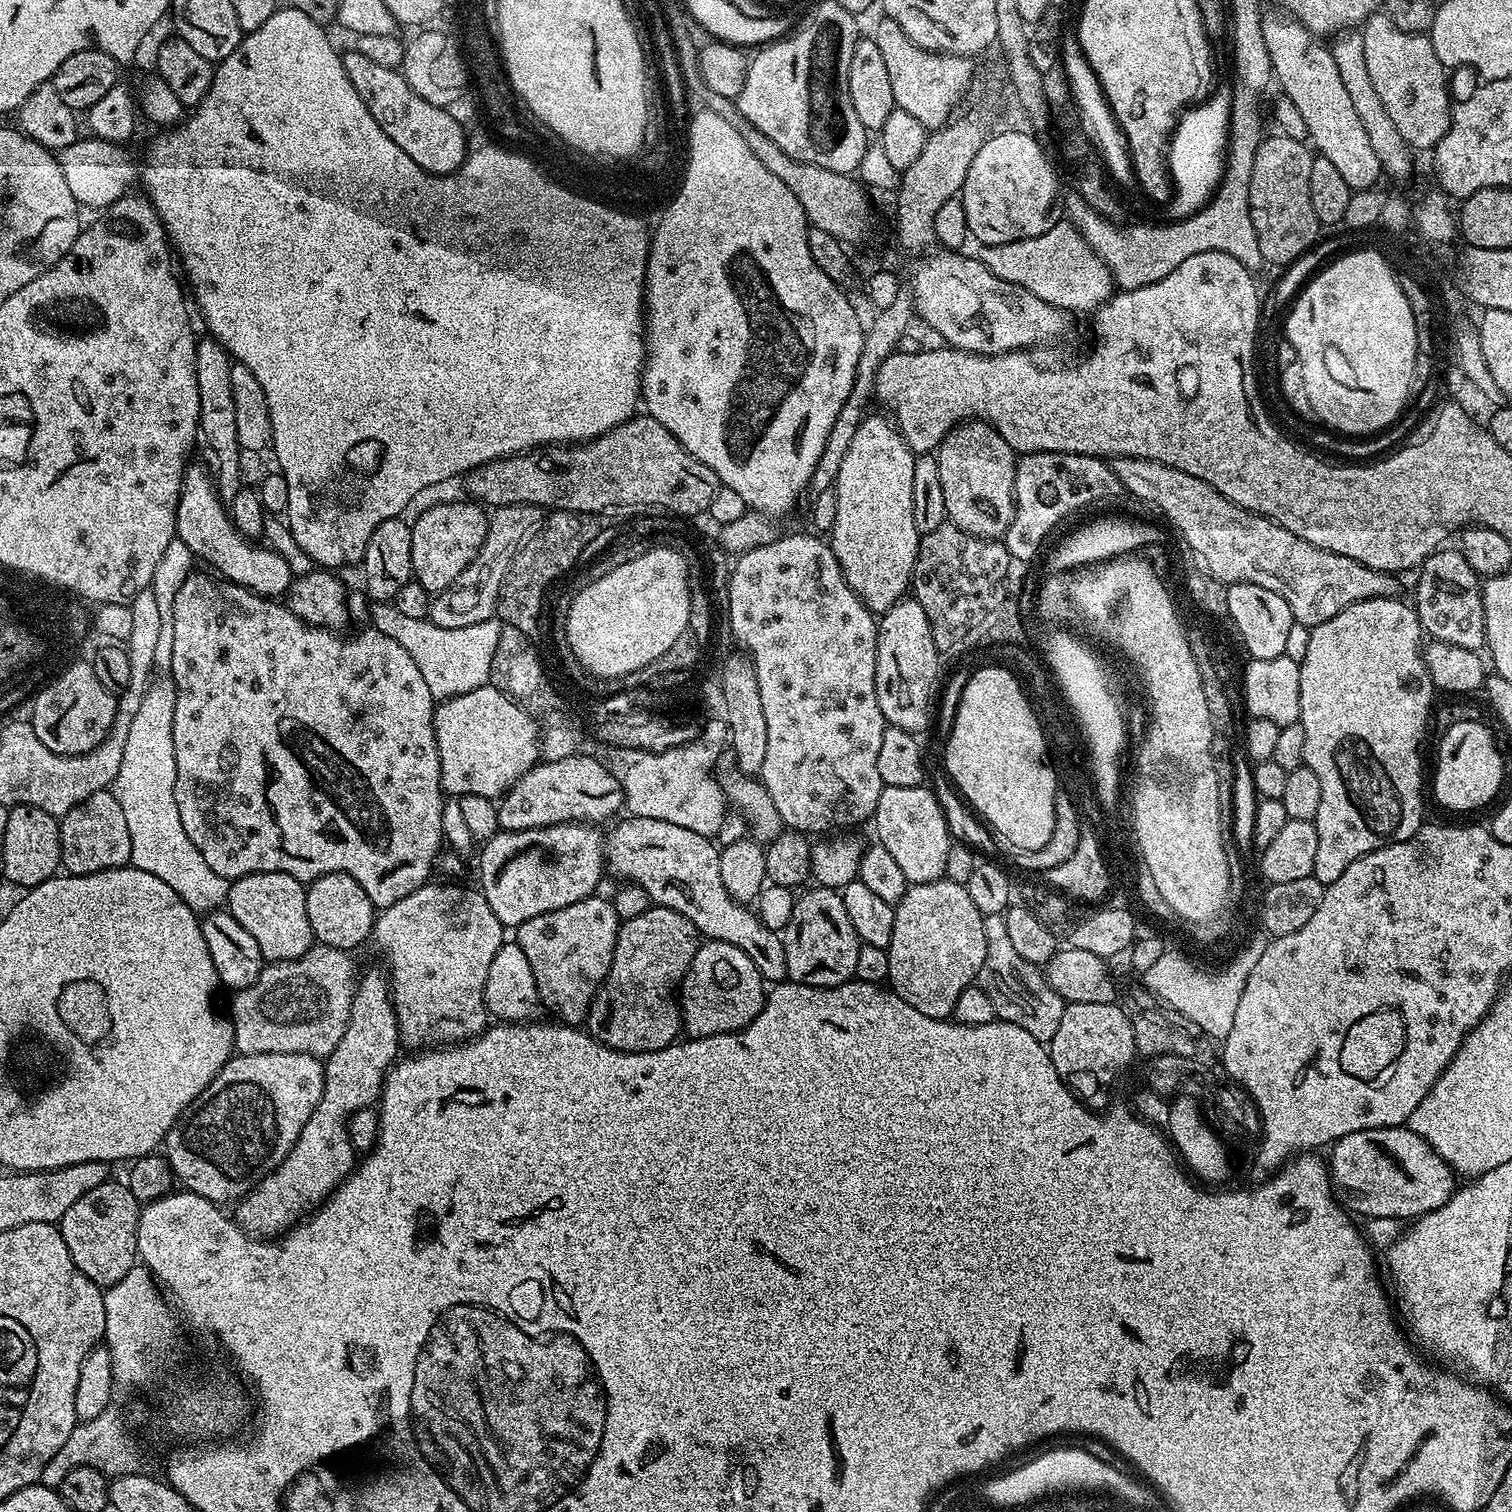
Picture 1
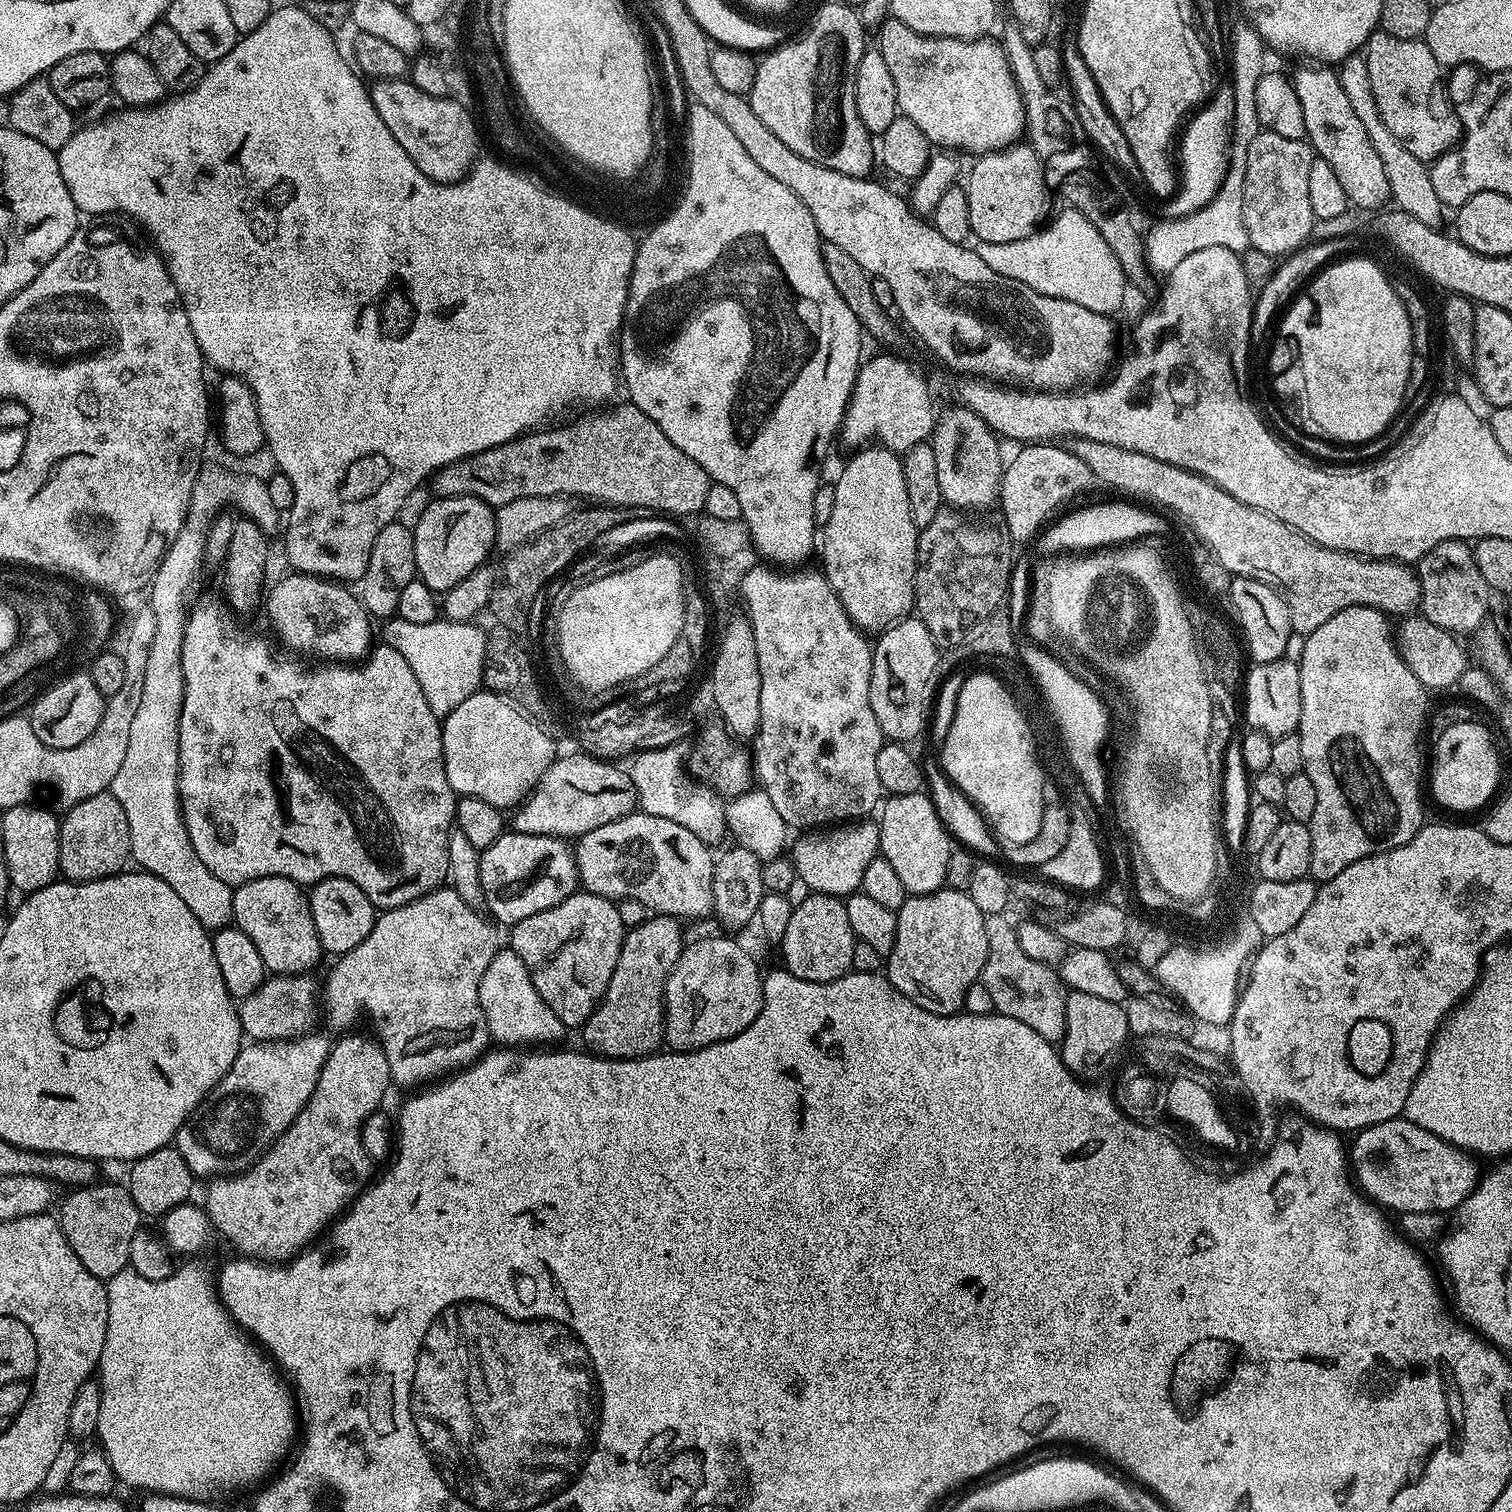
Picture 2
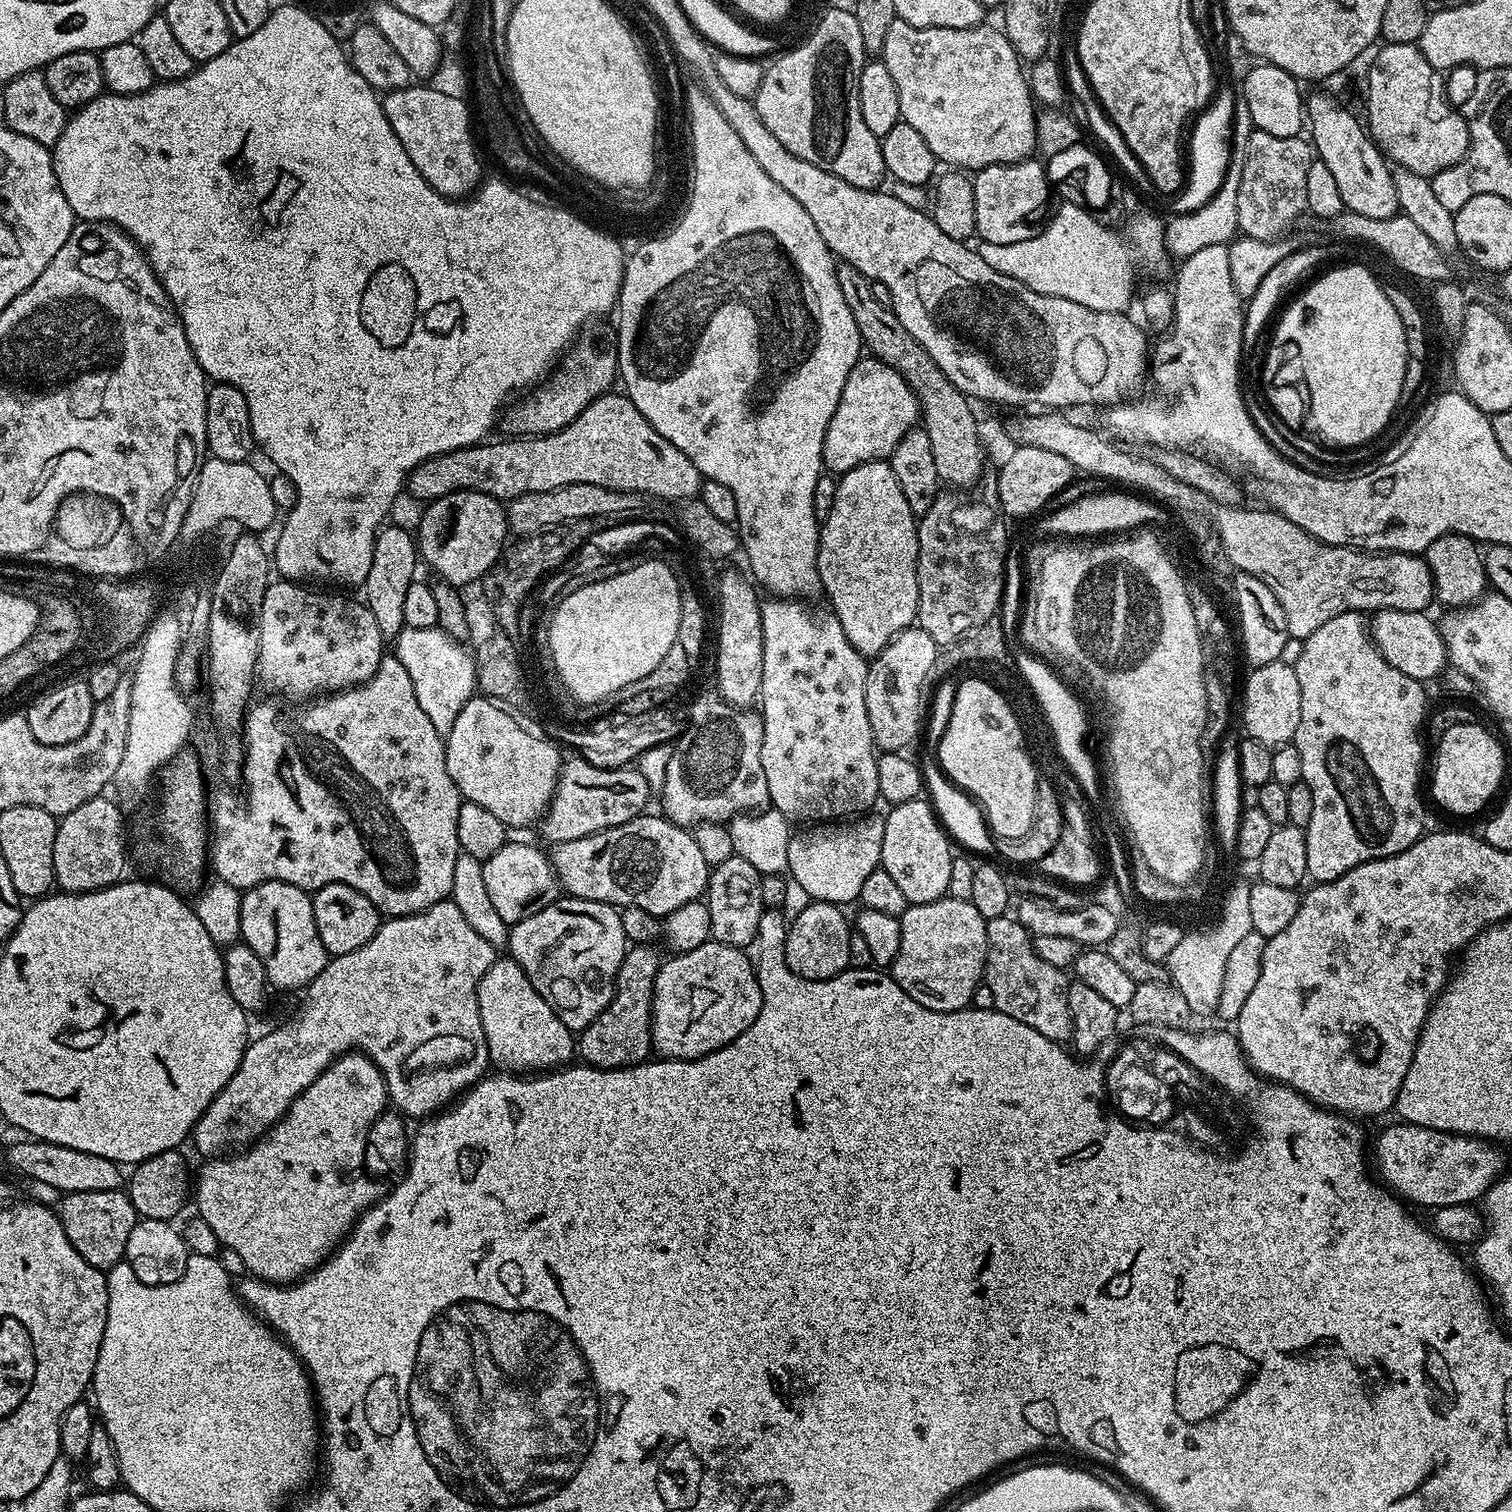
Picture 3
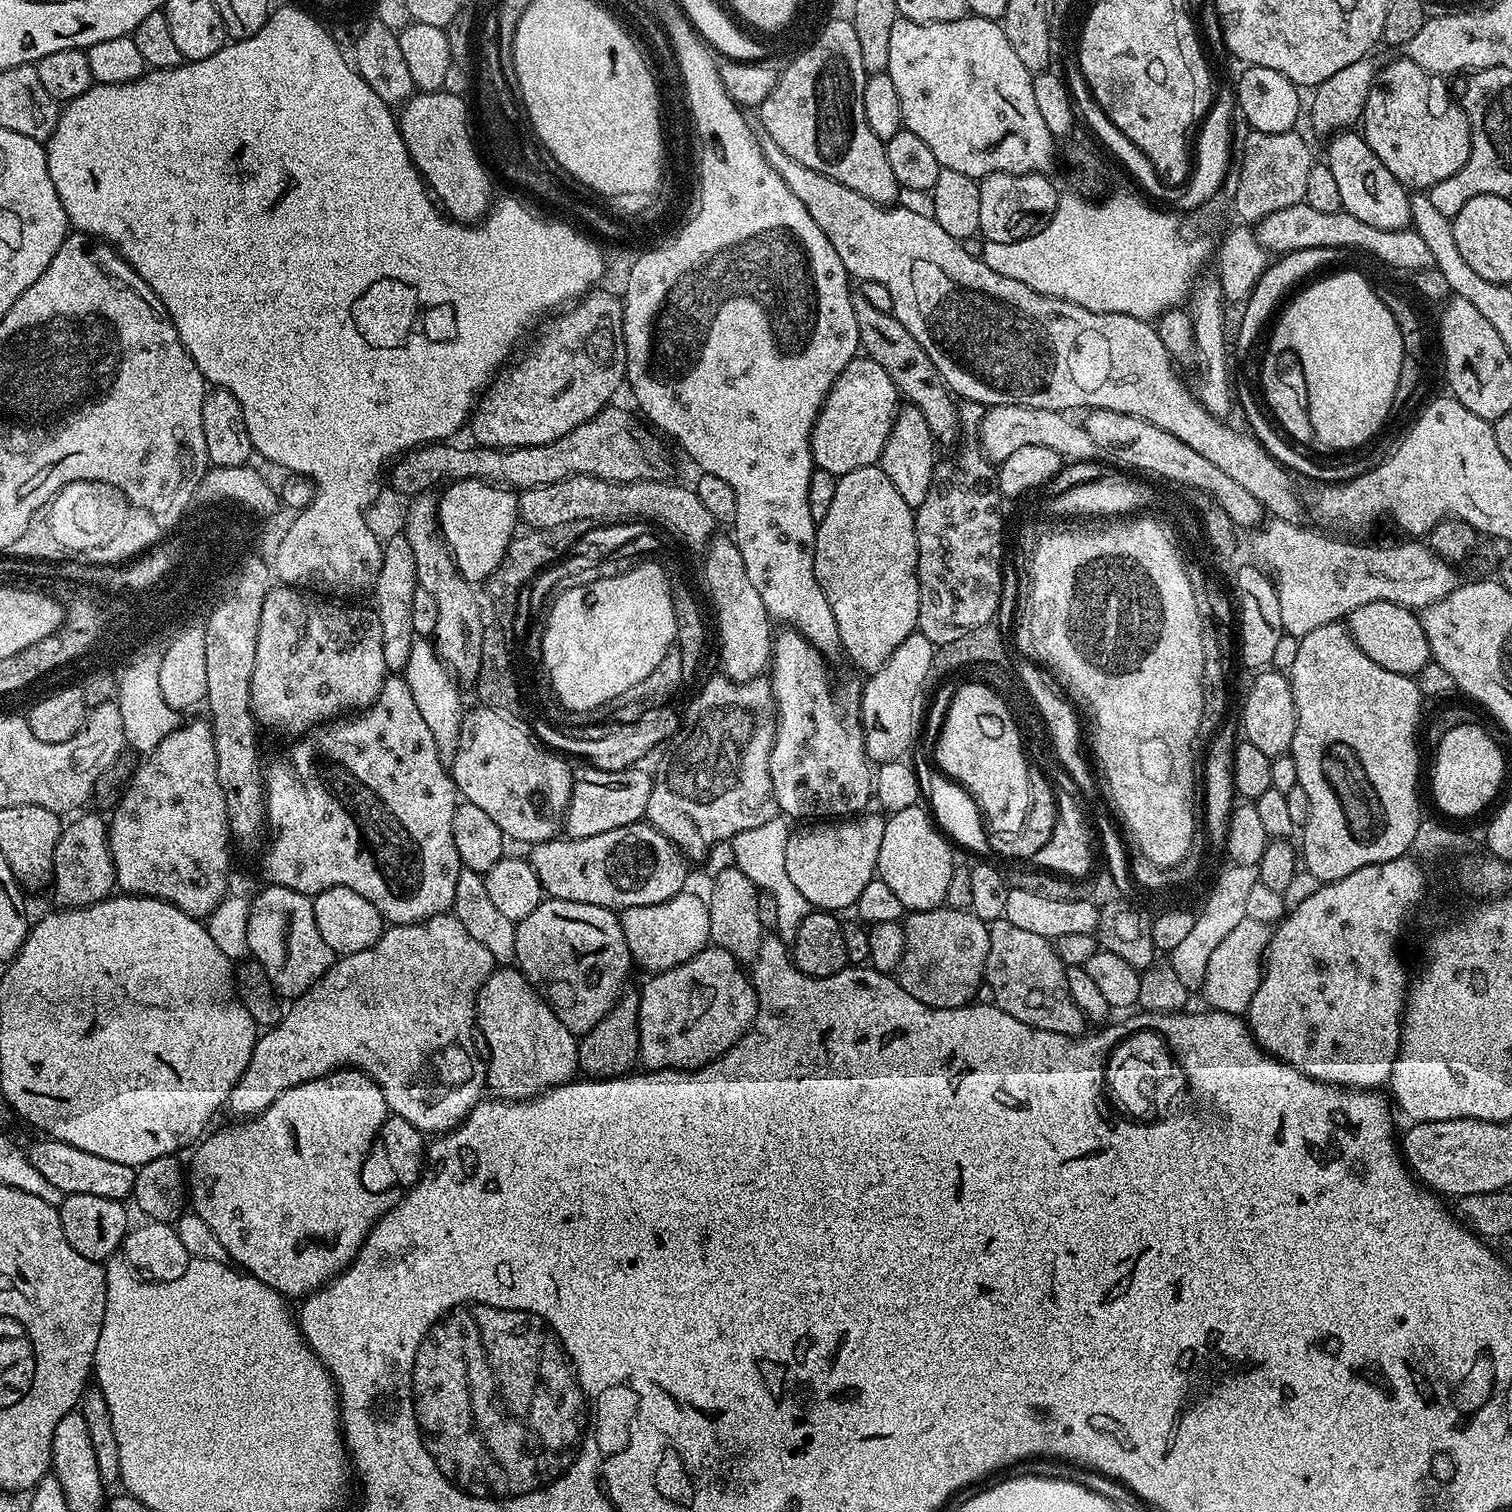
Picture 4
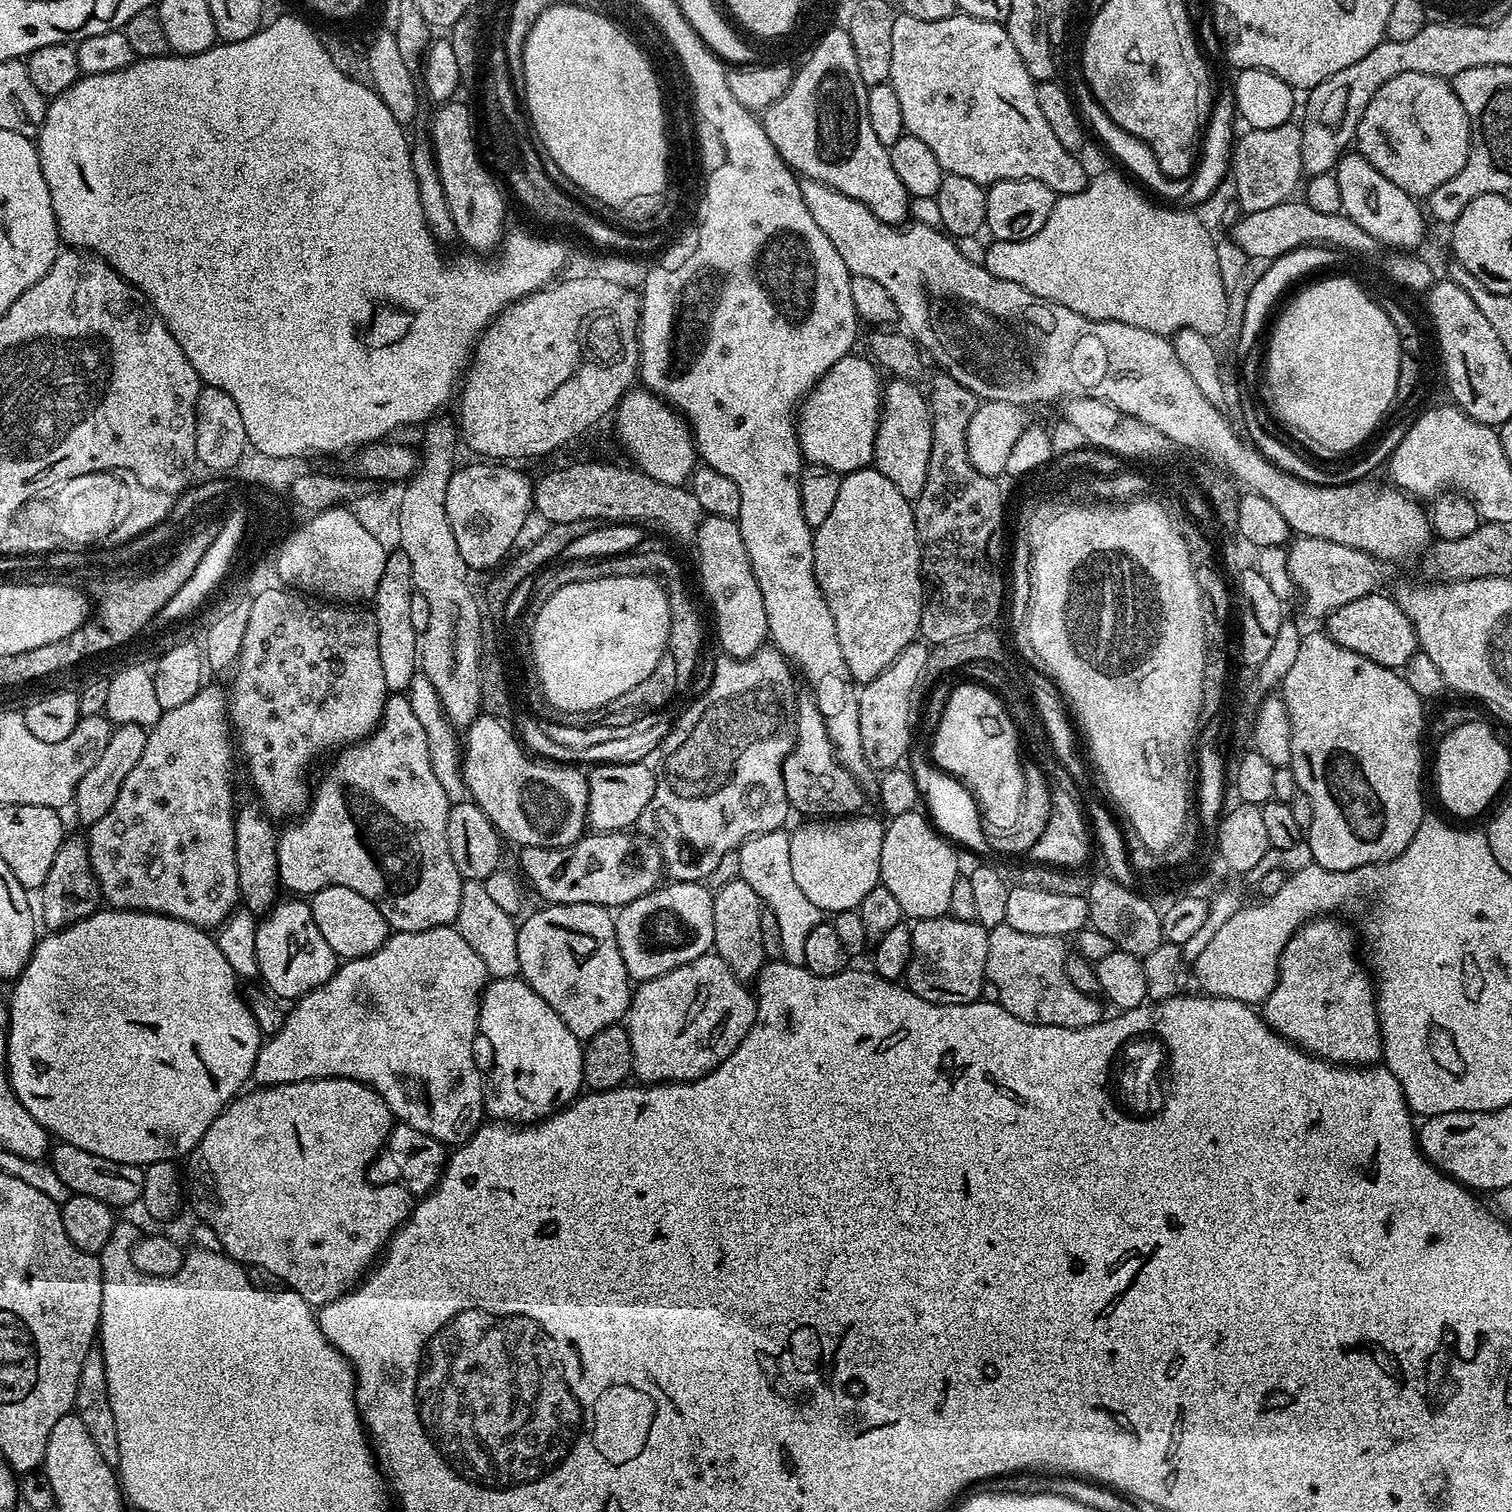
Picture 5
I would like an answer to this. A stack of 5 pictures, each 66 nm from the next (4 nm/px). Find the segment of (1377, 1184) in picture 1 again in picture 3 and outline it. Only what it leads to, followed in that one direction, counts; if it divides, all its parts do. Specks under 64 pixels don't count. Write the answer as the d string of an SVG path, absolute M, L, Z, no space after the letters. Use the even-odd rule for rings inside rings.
M1395 1122L1380 1137L1376 1140L1376 1164L1374 1160L1374 1168L1380 1171L1379 1179L1383 1181L1385 1185L1395 1195L1403 1198L1409 1205L1421 1204L1422 1207L1428 1208L1427 1210L1435 1210L1442 1206L1454 1206L1455 1204L1470 1204L1479 1201L1483 1197L1484 1193L1488 1191L1488 1187L1493 1184L1494 1181L1499 1180L1504 1168L1504 1156L1499 1152L1495 1143L1487 1140L1477 1140L1474 1136L1457 1136L1454 1132L1439 1132L1438 1130L1430 1130L1429 1128L1423 1128L1417 1124L1405 1124L1403 1122Z

